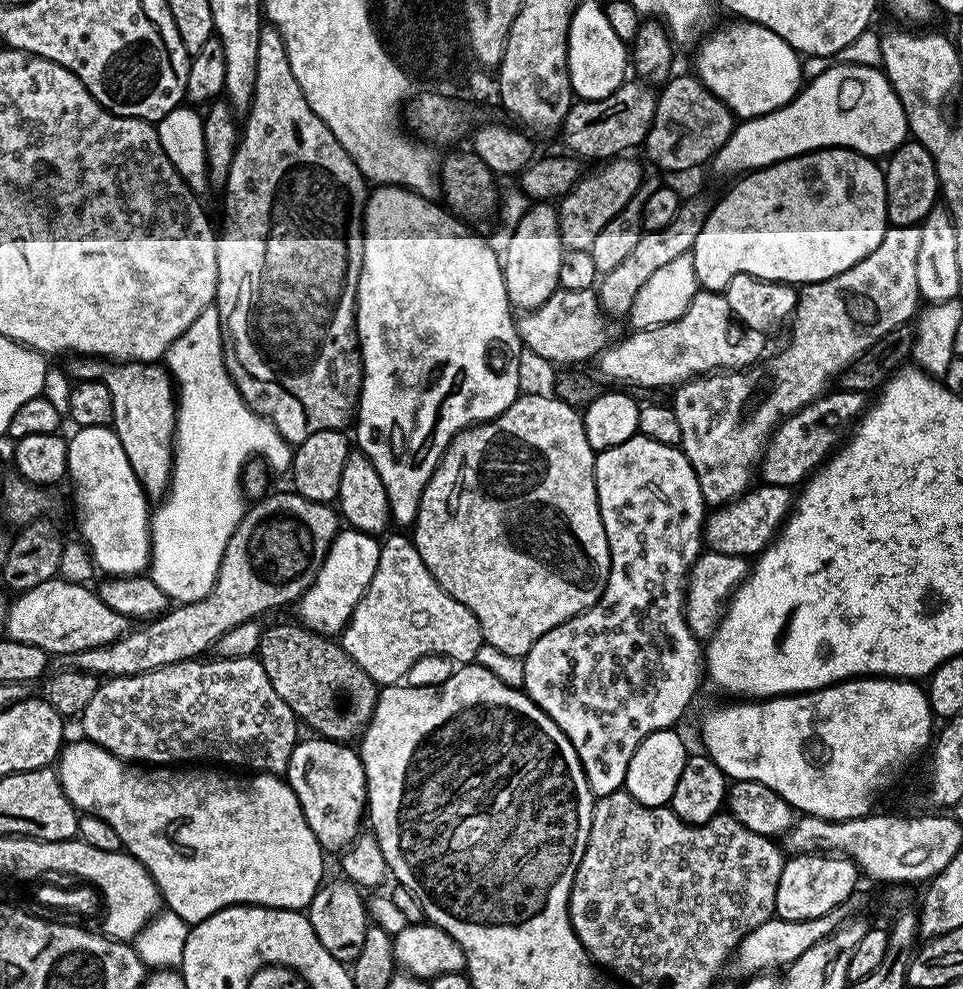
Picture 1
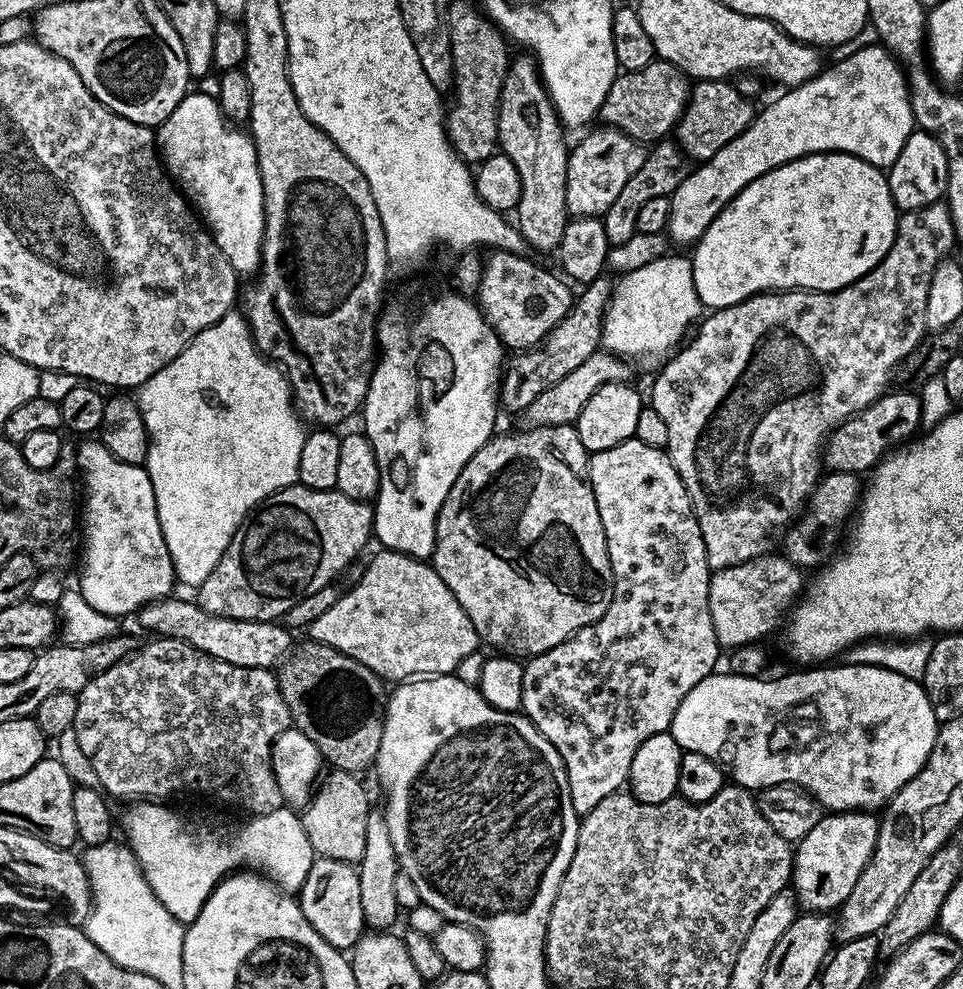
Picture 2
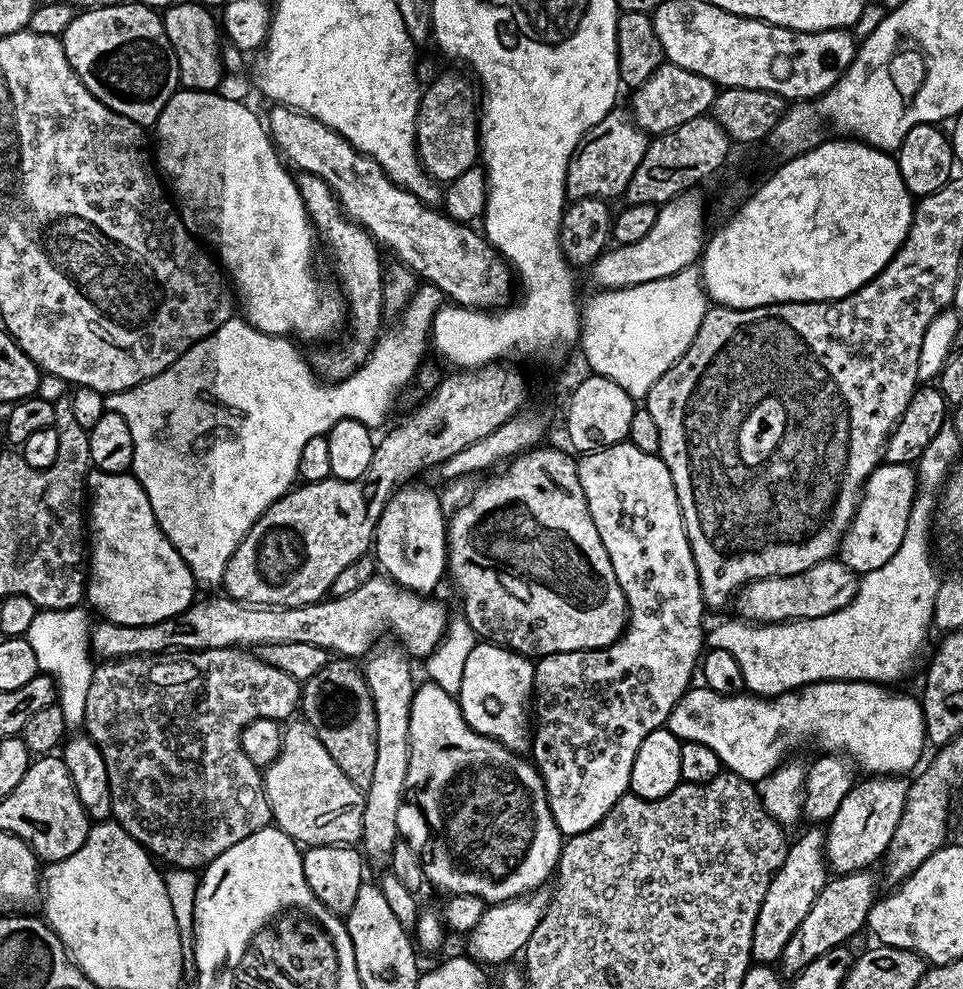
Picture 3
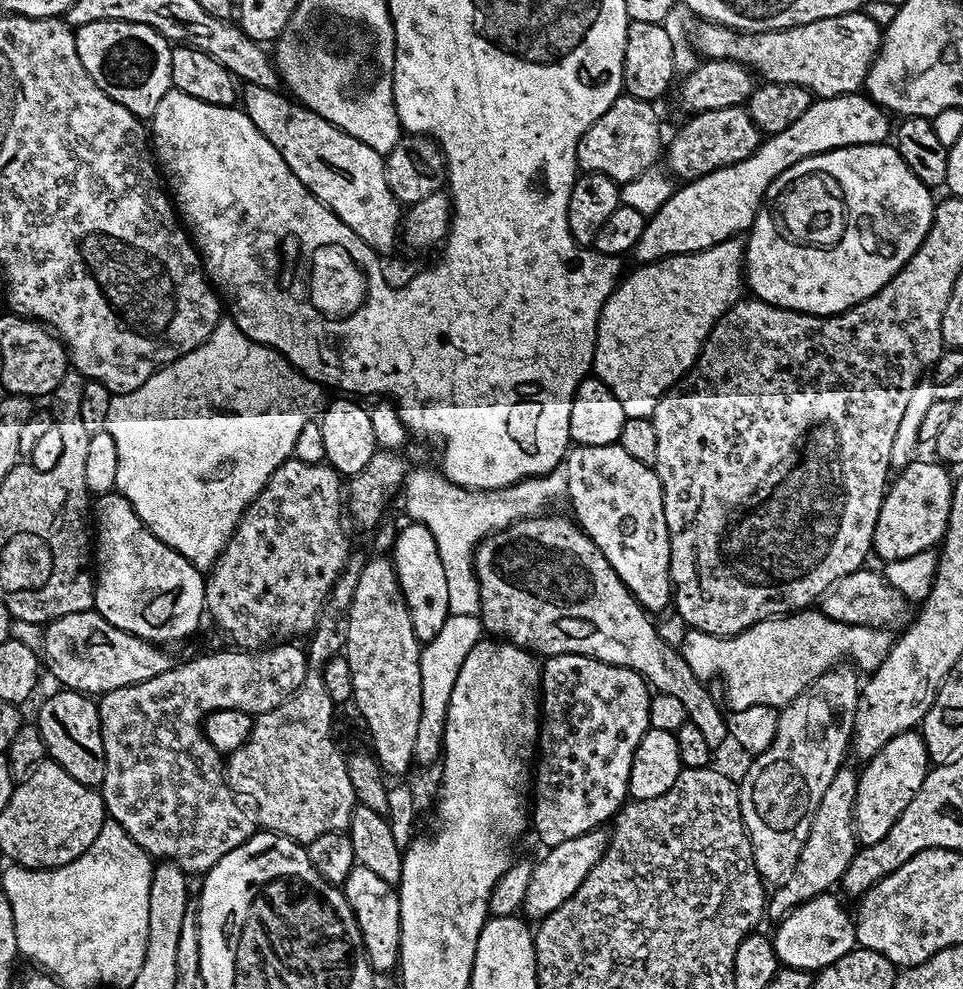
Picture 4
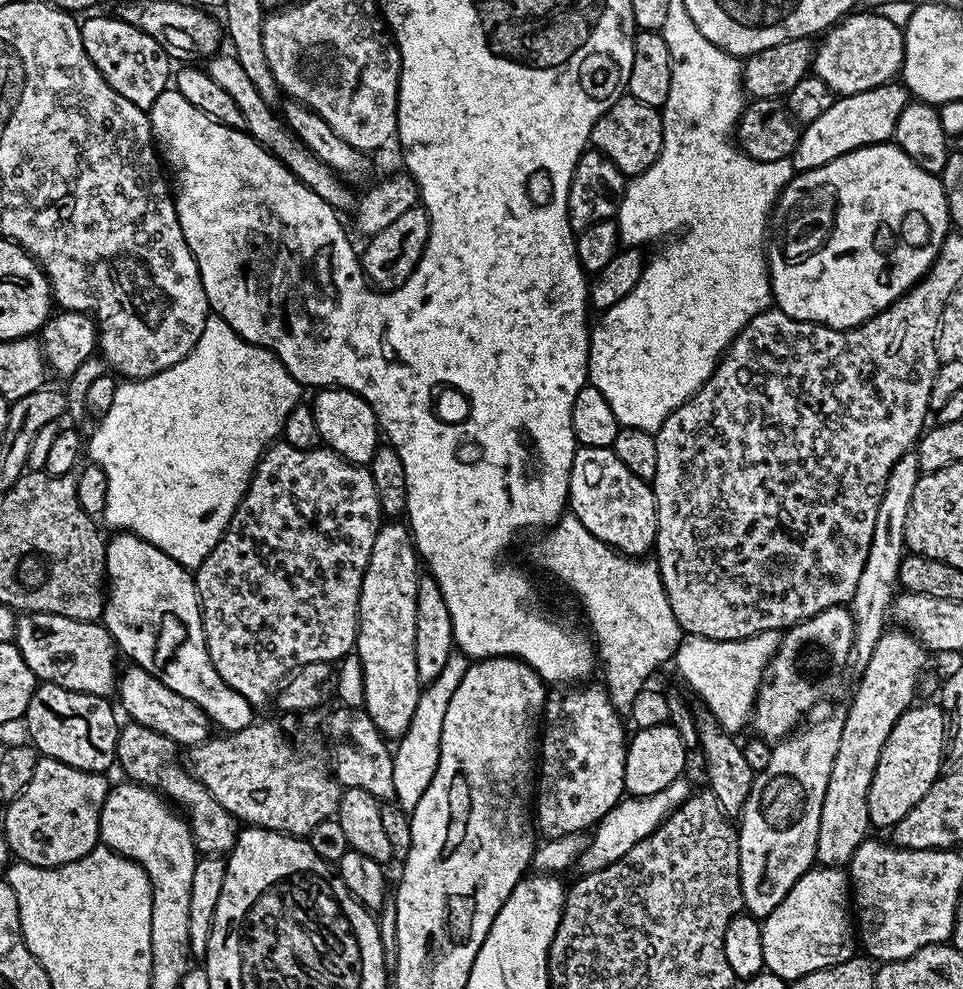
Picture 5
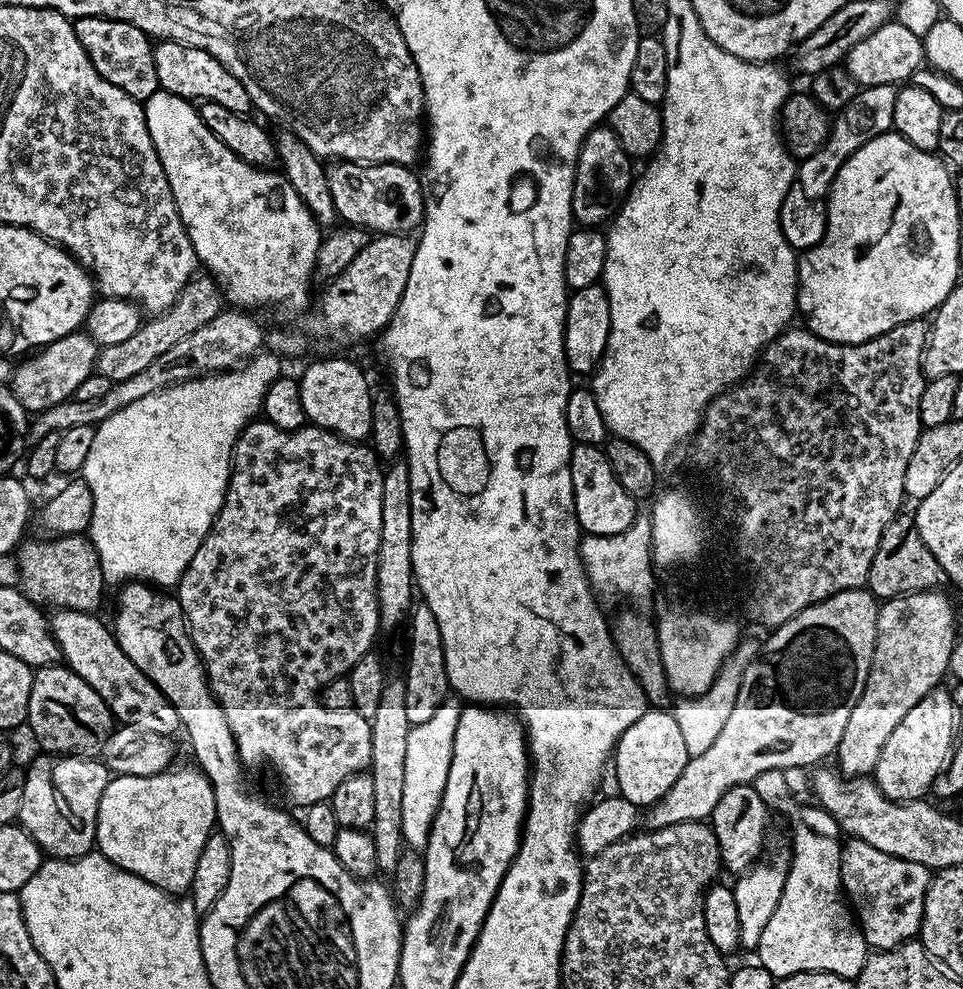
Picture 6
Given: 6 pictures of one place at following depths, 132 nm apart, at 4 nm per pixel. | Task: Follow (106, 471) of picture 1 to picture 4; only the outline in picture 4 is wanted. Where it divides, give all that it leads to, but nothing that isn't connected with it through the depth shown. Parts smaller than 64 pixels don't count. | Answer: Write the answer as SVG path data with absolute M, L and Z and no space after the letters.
M101 492L95 497L94 552L94 564L98 569L94 608L106 622L161 646L195 634L200 615L203 617L206 612L206 580L201 569L163 544L140 521L134 506L130 506L121 492Z

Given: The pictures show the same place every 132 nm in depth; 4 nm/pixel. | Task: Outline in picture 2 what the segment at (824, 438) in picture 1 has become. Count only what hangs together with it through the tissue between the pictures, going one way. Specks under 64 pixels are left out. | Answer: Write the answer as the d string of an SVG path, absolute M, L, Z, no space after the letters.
M889 390L873 404L866 406L866 410L851 416L832 430L822 452L823 463L833 472L871 473L890 450L911 441L917 435L916 428L921 427L921 414L920 397L915 391Z

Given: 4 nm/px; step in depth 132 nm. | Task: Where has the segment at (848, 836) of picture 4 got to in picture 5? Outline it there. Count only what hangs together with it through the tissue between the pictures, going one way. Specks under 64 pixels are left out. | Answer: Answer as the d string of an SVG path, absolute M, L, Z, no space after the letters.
M885 631L878 646L874 646L874 654L859 673L860 681L856 684L856 693L844 712L842 739L838 742L838 754L834 757L834 766L830 770L830 782L826 786L826 798L822 802L822 818L818 822L815 863L820 866L847 866L852 861L854 850L858 850L860 843L869 835L868 795L874 770L878 766L878 754L882 754L882 746L886 746L886 738L890 738L890 730L896 725L900 715L907 708L913 707L917 699L916 683L919 682L920 671L924 668L926 649L911 632L896 631L900 632Z

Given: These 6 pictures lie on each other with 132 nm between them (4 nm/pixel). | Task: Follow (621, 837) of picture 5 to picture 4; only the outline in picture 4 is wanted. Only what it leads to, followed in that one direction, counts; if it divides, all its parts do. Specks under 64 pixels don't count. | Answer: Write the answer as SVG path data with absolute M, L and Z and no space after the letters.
M592 829L578 838L567 839L566 842L547 849L546 856L533 865L534 870L522 905L523 913L526 912L534 920L541 920L556 910L562 902L566 902L585 881L586 874L601 860L602 854L608 848L608 837L603 829Z

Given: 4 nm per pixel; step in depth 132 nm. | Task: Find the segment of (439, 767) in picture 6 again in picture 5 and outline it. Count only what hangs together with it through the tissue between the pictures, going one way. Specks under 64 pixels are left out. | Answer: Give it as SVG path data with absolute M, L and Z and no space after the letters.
M454 654L442 666L442 674L434 678L421 691L420 701L414 710L414 718L410 718L410 726L406 734L399 737L395 745L392 761L394 762L395 803L410 814L418 806L422 794L426 794L426 786L434 778L438 770L440 757L440 743L442 742L442 718L446 718L446 706L450 706L450 698L454 698L454 690L458 690L458 682L462 682L464 671L468 669L469 657L463 654Z

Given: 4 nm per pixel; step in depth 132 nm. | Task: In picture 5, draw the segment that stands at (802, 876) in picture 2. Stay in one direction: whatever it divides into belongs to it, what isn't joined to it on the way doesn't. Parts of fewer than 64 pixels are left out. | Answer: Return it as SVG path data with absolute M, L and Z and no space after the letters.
M936 702L919 704L907 708L900 715L890 730L890 738L886 738L886 746L882 746L882 754L878 754L878 766L874 770L868 795L868 823L873 829L895 828L899 820L906 818L910 810L922 802L926 790L930 790L930 786L942 775L946 751L946 712Z

